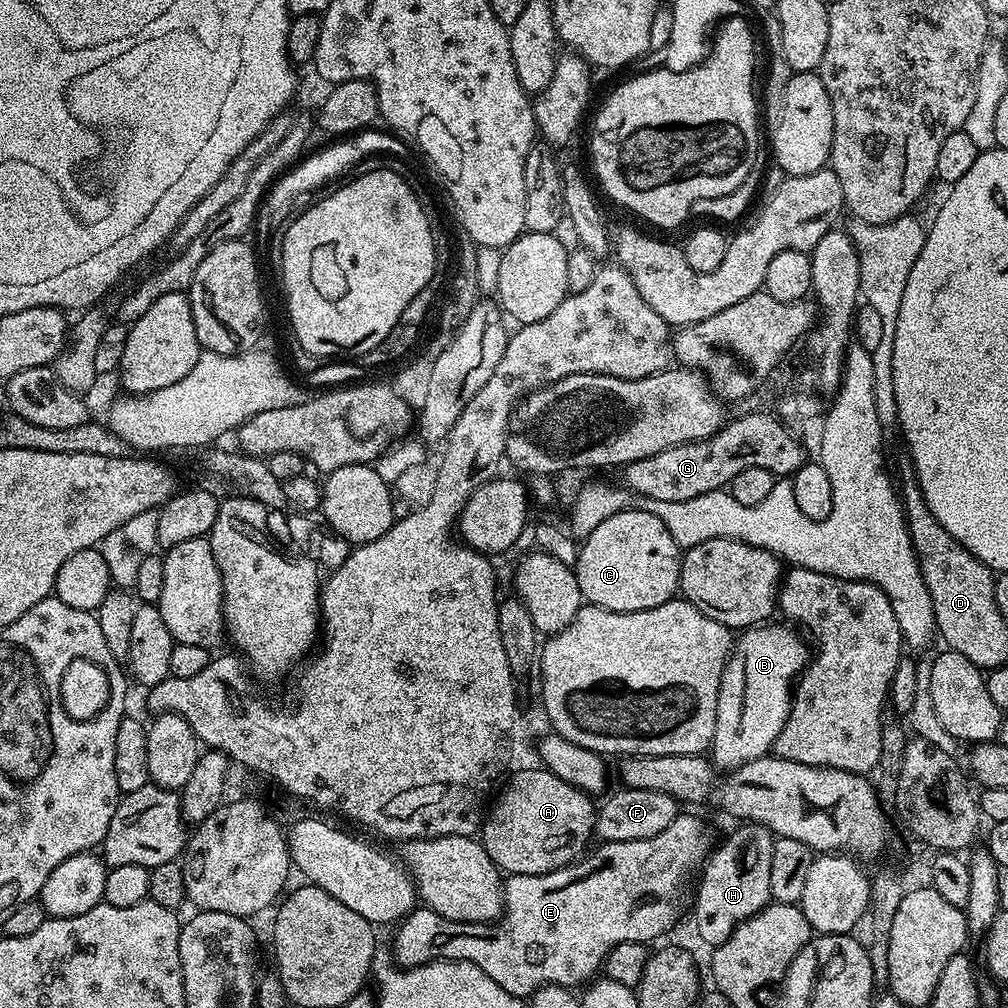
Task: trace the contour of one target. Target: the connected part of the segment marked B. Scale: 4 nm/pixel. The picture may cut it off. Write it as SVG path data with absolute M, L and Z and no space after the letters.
M765 622L741 631L732 645L732 655L726 662L718 690L718 718L710 749L711 763L717 769L731 770L769 755L772 752L772 743L778 738L778 734L782 734L782 726L786 726L786 718L792 709L794 681L808 666L810 648L800 641L798 633L791 632L796 630L787 623L776 623Z

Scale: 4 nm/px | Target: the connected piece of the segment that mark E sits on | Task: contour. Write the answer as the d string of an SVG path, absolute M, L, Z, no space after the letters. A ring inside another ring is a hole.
M677 814L674 822L670 822L670 826L666 826L666 830L662 830L662 834L658 834L654 838L642 838L634 842L604 842L599 845L597 852L589 854L585 860L577 859L575 862L568 864L567 867L555 869L550 873L540 873L537 876L516 876L509 875L503 881L503 913L501 922L467 924L466 922L450 921L444 918L434 910L425 906L417 906L399 921L398 927L395 929L396 941L390 947L391 955L394 957L395 963L399 967L413 968L414 966L422 966L429 964L435 960L457 960L458 962L470 962L476 964L478 970L486 970L486 974L490 974L490 978L494 978L494 982L498 982L498 986L502 986L502 990L506 990L506 994L514 994L521 998L531 997L532 993L537 992L546 984L561 984L564 988L575 989L576 984L584 986L589 983L601 971L604 960L610 954L610 950L614 950L614 946L618 946L622 942L636 942L638 944L647 945L648 940L656 940L659 936L664 936L676 924L676 895L680 892L680 887L684 884L684 879L688 876L688 868L703 865L706 857L710 852L710 843L708 844L708 832L700 825L700 820L696 816L684 816Z

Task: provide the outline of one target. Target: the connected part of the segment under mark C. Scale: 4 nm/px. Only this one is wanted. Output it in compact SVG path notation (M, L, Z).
M630 507L614 514L614 518L606 518L579 545L580 557L574 563L574 571L578 578L578 590L587 603L605 608L611 612L641 612L662 606L677 595L680 587L680 562L682 550L670 538L670 530L662 526L662 518L654 518L641 508Z

